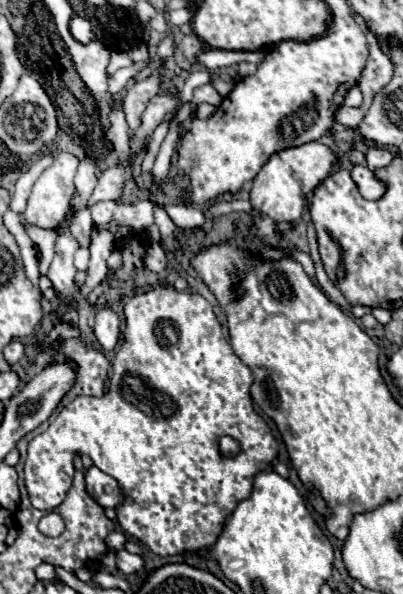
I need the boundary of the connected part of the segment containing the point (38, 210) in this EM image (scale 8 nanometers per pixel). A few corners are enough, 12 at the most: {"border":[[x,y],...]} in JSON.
{"border":[[62,152],[32,186],[22,226],[58,230],[72,214],[78,158]]}

